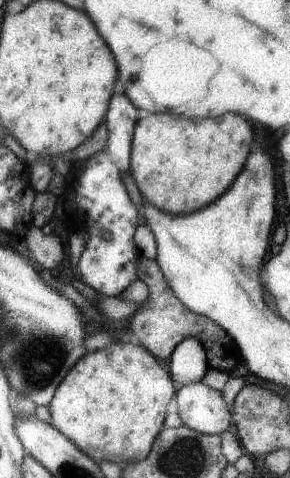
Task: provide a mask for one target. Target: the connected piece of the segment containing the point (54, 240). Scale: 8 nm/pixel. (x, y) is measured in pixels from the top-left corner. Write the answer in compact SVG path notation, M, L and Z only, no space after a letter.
M29 227L24 236L30 257L42 269L54 270L62 264L64 244L55 233L45 235L41 229Z

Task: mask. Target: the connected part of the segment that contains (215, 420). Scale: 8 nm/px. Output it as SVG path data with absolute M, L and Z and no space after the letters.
M201 382L183 385L175 394L180 418L188 428L210 435L222 435L233 422L222 396Z

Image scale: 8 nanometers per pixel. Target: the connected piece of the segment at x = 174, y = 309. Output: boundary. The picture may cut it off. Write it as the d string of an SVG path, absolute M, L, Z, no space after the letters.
M141 257L141 262L138 264L138 278L145 282L149 288L148 298L139 304L131 322L132 331L138 336L140 345L147 348L156 358L166 360L166 358L170 358L174 348L184 338L196 336L207 350L210 367L224 370L227 373L237 369L243 359L238 346L216 322L188 310L188 307L178 300L178 297L172 292L172 288L165 283L164 274L162 274L156 260Z

